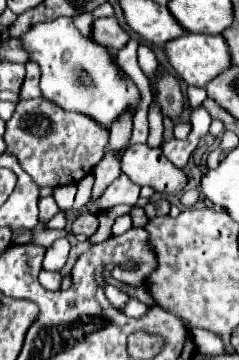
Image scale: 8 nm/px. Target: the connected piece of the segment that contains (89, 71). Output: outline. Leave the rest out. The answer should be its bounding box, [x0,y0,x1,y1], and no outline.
[21,18,141,132]

